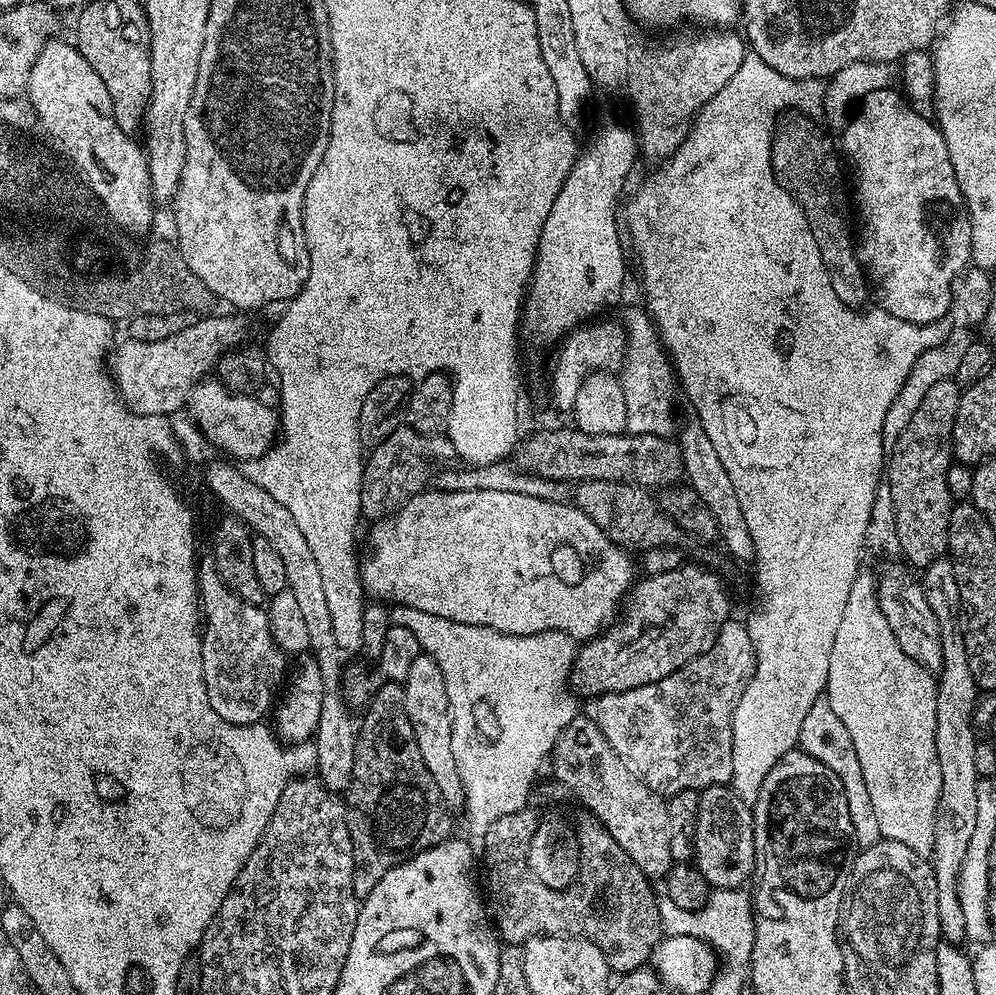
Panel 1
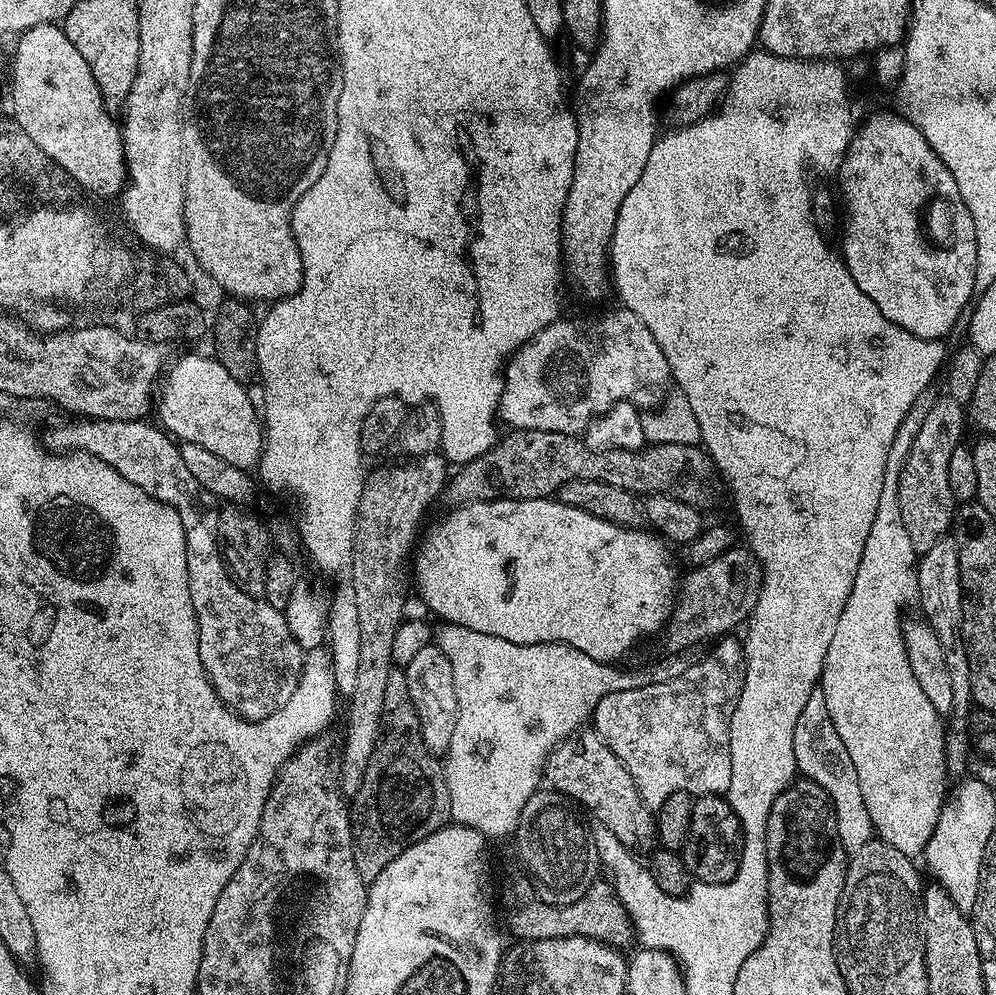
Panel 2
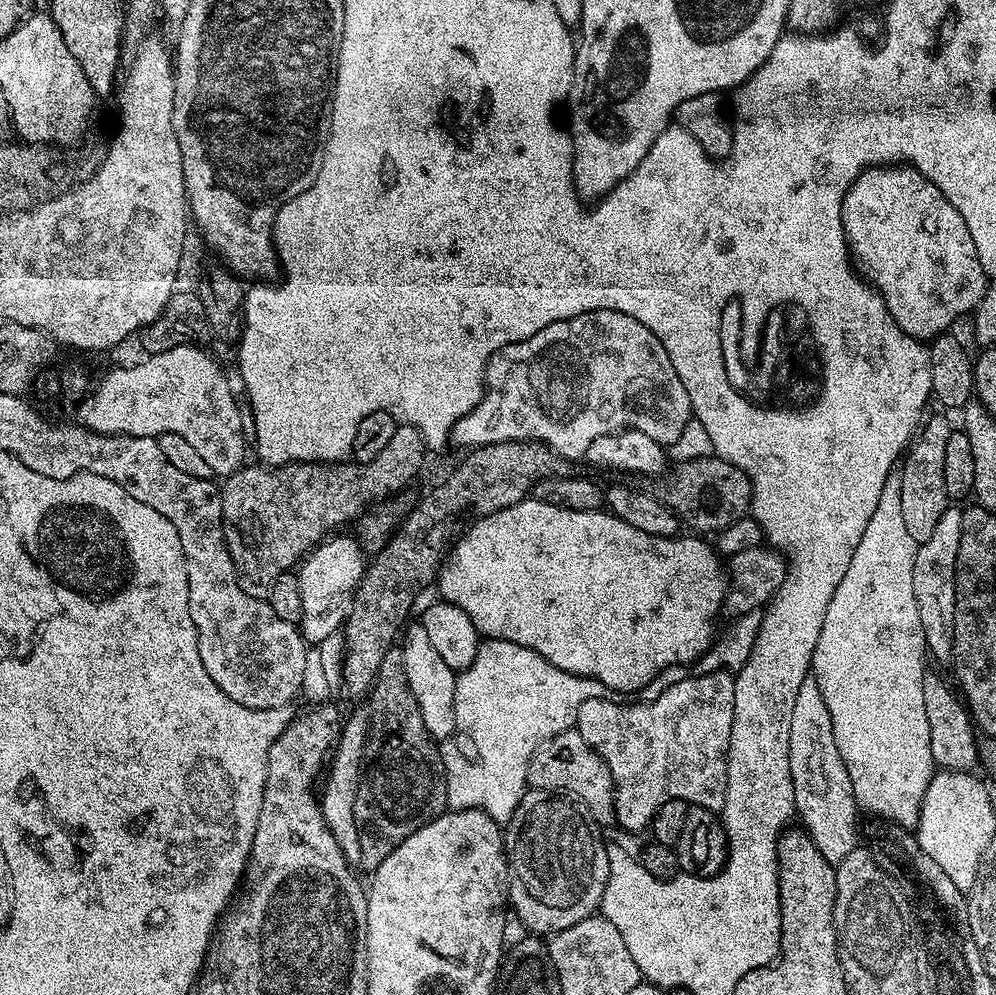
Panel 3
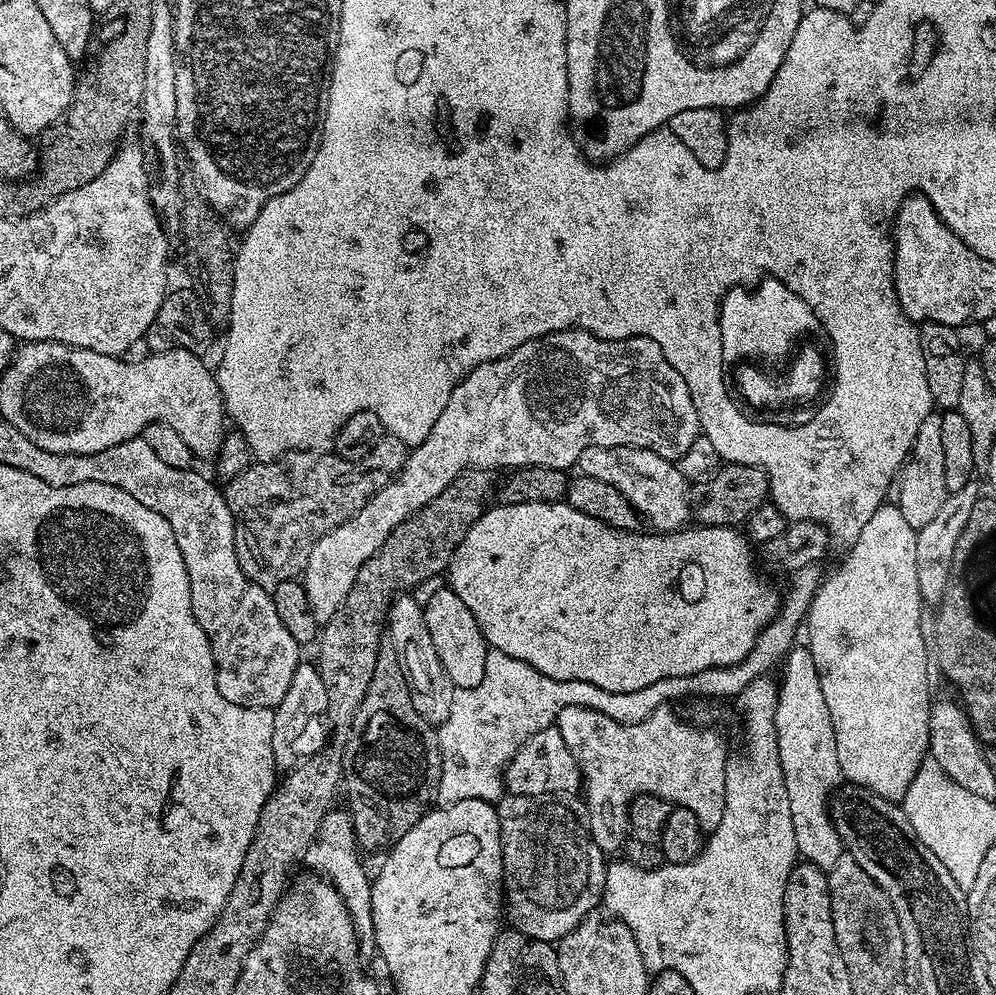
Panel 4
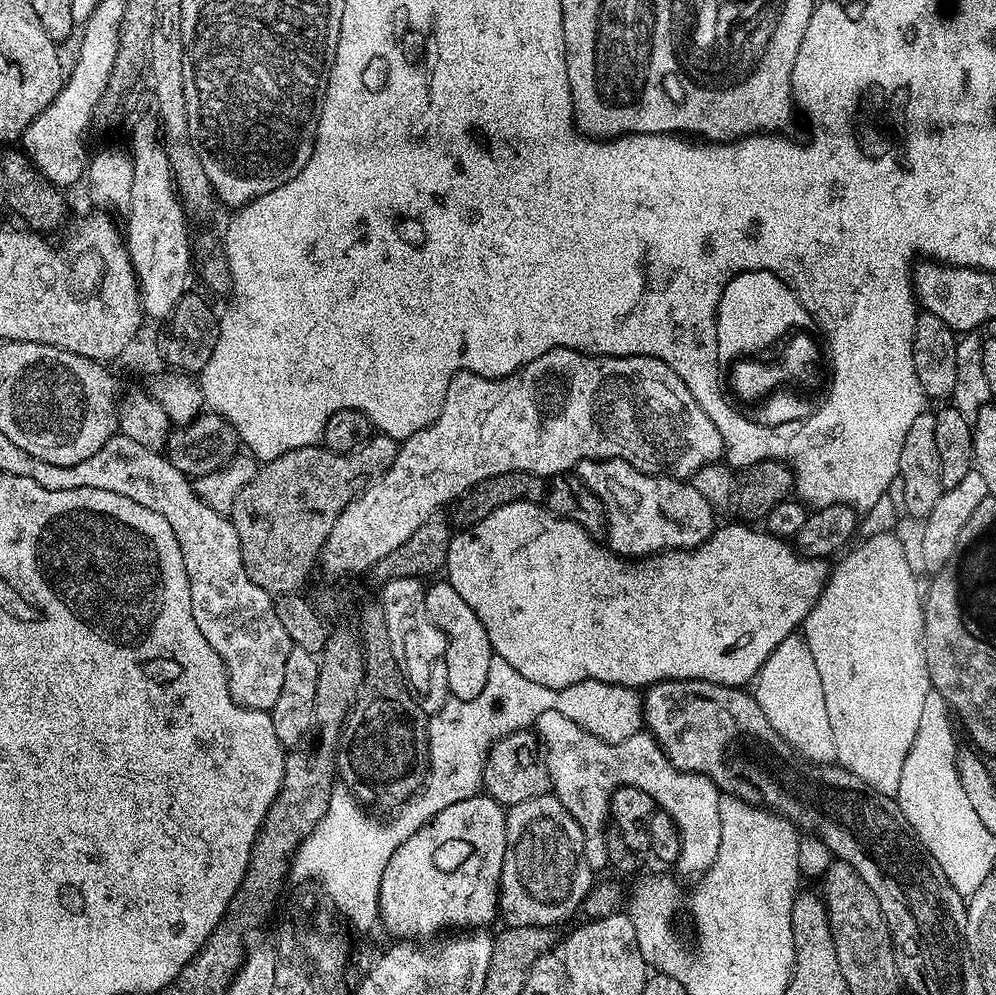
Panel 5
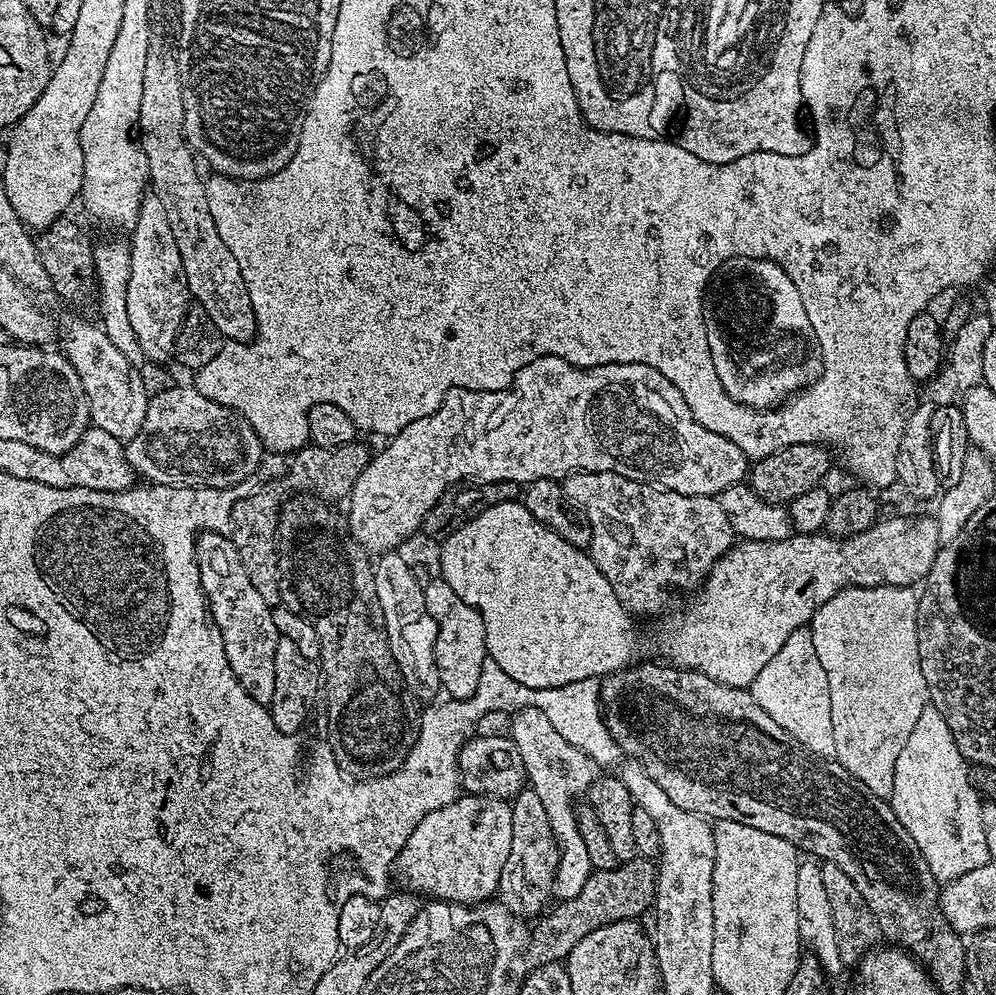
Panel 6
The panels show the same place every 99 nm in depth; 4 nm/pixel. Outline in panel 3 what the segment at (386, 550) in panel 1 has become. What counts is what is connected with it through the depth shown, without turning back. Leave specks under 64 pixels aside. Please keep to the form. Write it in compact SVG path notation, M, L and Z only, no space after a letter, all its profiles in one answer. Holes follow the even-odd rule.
M526 499L520 503L498 510L489 516L481 516L452 545L445 561L440 566L438 585L443 603L453 604L474 622L481 637L490 640L505 640L518 646L526 646L542 658L546 658L558 670L569 672L575 676L588 676L591 680L602 682L613 693L639 693L664 668L673 668L679 664L688 666L700 659L718 635L716 615L724 608L724 598L729 589L726 579L726 568L715 547L708 544L707 539L695 535L677 534L674 536L655 536L646 534L646 530L638 530L638 526L630 526L630 522L622 522L607 510L579 512L566 510L558 506L550 506L541 500Z

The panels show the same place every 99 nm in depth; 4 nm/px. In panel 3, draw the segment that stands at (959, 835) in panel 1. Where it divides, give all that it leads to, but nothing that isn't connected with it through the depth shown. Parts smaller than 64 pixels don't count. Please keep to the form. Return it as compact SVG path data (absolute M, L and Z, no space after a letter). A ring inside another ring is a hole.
M950 506L938 518L934 534L919 544L917 557L914 558L914 597L917 598L918 615L921 618L927 651L931 659L941 660L944 664L953 663L954 610L956 609L956 563L958 546L962 542L962 511Z

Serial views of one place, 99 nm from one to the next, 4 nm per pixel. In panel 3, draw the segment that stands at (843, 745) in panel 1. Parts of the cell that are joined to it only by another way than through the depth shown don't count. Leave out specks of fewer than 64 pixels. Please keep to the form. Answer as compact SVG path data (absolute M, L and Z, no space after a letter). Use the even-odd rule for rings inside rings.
M812 678L802 682L798 699L794 702L794 714L790 718L790 774L794 778L795 815L800 816L808 837L816 843L826 862L833 866L840 864L850 850L858 847L856 840L856 812L858 805L854 798L854 786L850 774L838 754L831 729L830 711Z

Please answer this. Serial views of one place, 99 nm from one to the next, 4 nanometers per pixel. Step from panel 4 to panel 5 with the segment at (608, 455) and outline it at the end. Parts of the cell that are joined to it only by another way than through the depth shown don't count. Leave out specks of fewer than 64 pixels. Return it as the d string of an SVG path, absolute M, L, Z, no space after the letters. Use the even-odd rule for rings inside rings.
M583 460L576 464L574 474L603 502L606 544L621 558L691 550L710 539L718 527L714 505L690 482L651 476L625 460Z

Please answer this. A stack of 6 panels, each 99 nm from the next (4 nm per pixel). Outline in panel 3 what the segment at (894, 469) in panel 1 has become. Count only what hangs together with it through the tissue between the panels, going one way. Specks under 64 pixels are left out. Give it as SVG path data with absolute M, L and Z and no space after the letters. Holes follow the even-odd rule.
M930 416L923 421L899 469L902 480L903 521L906 522L906 529L910 530L911 537L918 545L926 542L930 534L934 534L934 526L938 526L938 518L942 518L944 511L950 507L946 494L946 481L942 479L942 469L944 455L946 455L946 441L954 430L954 424L951 424L944 416Z

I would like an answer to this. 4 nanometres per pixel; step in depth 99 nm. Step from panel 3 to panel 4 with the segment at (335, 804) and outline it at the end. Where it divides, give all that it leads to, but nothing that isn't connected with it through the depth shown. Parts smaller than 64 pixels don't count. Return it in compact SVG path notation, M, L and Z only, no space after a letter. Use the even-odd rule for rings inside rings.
M333 808L326 814L319 829L316 832L315 839L312 844L304 852L302 860L307 863L311 871L324 875L339 891L343 901L346 902L347 909L350 910L352 921L354 922L356 940L359 942L361 957L368 958L374 956L376 951L376 935L374 934L373 910L372 910L372 885L370 876L367 876L358 856L360 855L360 847L356 841L356 832L353 830L352 815L347 809Z

